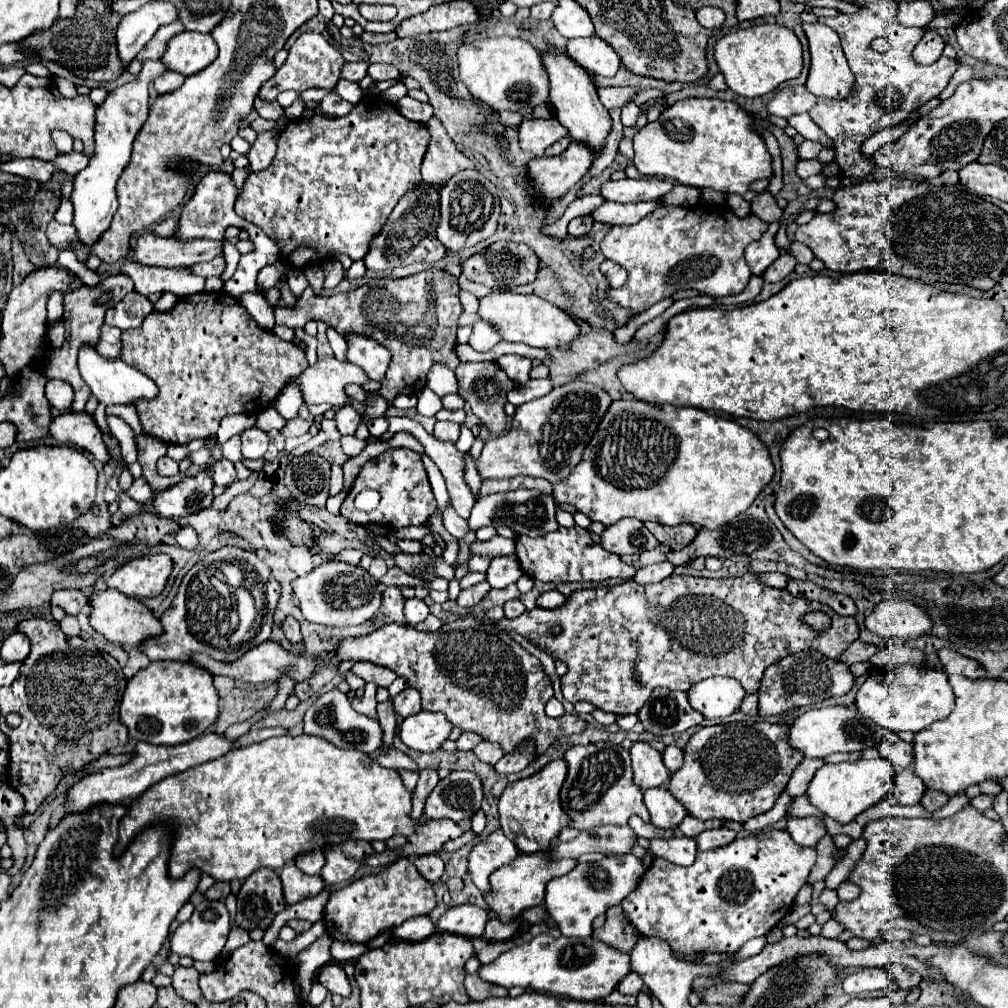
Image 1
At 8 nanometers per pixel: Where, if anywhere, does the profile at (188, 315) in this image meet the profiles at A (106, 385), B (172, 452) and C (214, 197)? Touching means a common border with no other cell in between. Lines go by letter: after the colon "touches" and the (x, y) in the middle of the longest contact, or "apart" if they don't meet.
A: touches (147, 377)
B: touches (178, 443)
C: apart

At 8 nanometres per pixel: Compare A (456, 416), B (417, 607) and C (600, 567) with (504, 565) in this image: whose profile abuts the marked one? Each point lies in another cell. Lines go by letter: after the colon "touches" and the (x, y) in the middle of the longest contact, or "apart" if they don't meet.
A: apart
B: apart
C: touches (519, 563)

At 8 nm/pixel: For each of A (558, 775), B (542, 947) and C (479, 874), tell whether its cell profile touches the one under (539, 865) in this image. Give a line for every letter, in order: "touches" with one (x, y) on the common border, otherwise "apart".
A: touches (535, 852)
B: apart
C: touches (495, 870)

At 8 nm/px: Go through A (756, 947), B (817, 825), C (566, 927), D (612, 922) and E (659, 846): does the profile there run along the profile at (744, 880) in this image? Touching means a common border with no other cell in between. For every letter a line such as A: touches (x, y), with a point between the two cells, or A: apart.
A: touches (750, 939)
B: touches (796, 843)
C: touches (635, 888)
D: touches (630, 922)
E: touches (676, 863)

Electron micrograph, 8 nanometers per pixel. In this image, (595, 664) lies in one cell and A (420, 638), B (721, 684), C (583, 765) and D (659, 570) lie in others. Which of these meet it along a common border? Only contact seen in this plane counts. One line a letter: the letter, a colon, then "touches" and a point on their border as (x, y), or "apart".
A: touches (497, 628)
B: touches (720, 675)
C: apart
D: touches (651, 583)

